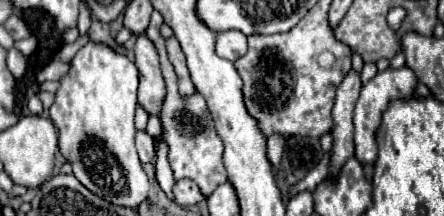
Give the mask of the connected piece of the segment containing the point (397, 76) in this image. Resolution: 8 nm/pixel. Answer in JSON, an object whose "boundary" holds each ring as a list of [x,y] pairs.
{"boundary":[[[402,66],[402,68],[386,68],[382,72],[378,72],[370,82],[366,82],[360,90],[360,98],[356,102],[356,108],[354,108],[354,126],[356,126],[356,134],[354,134],[354,142],[356,142],[356,158],[362,162],[362,164],[372,164],[376,160],[376,140],[374,140],[374,134],[380,126],[380,118],[382,118],[382,112],[386,110],[388,102],[394,100],[394,98],[408,98],[414,94],[414,86],[416,86],[416,74],[408,68],[408,66]]]}

